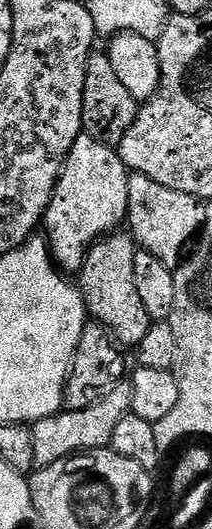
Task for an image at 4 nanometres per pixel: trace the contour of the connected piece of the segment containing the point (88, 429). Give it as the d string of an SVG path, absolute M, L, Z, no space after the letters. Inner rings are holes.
M124 378L114 386L108 387L106 392L107 397L104 400L96 399L85 409L60 410L54 416L41 418L30 425L35 468L44 468L61 458L74 456L76 452L88 452L110 445L121 418L132 415L133 386L130 379Z

